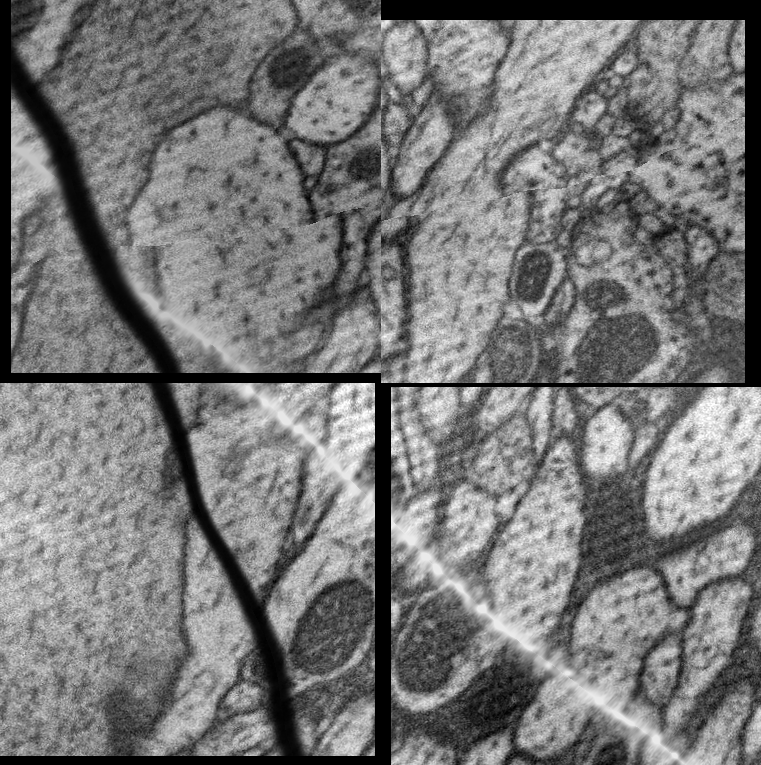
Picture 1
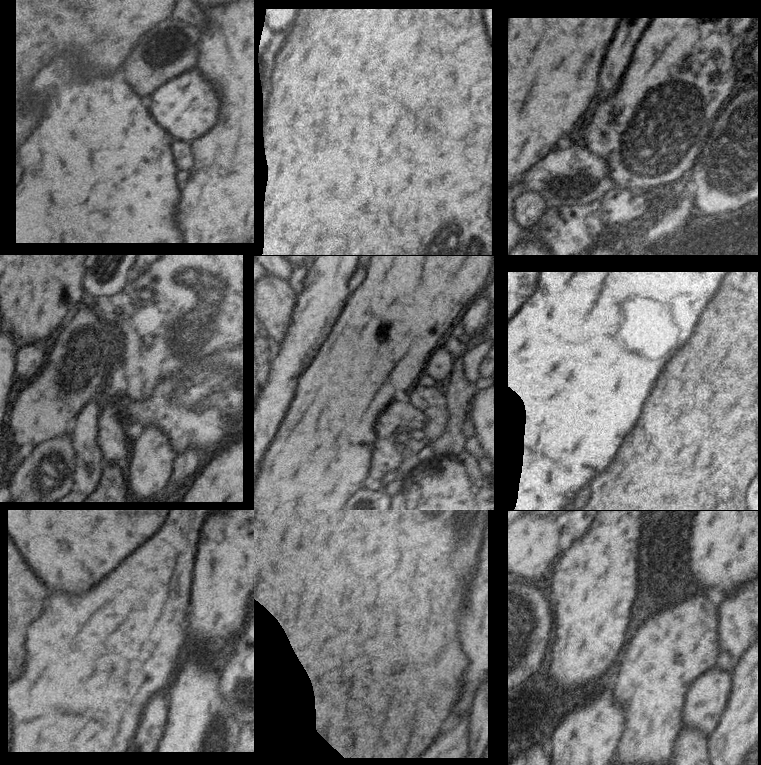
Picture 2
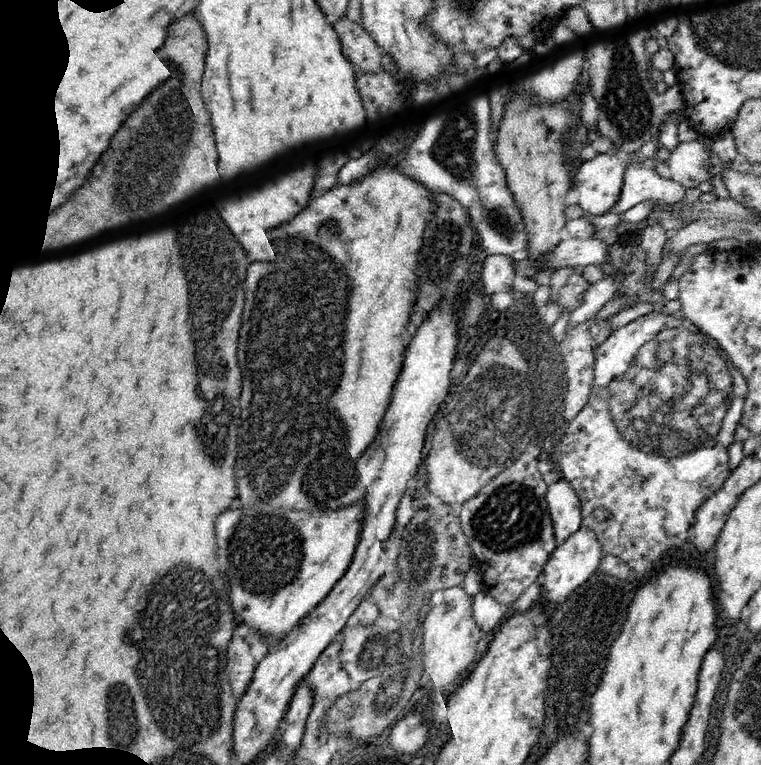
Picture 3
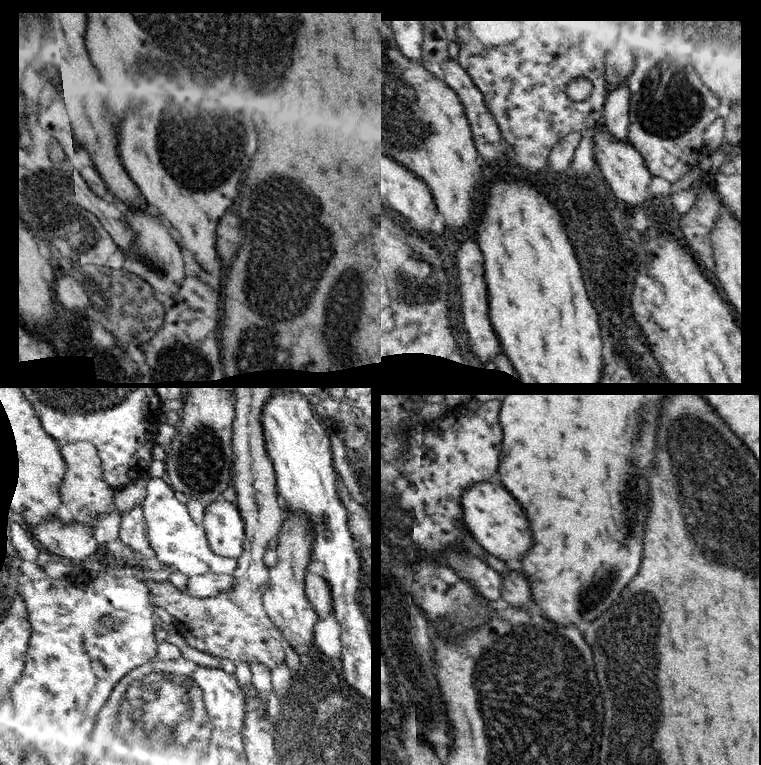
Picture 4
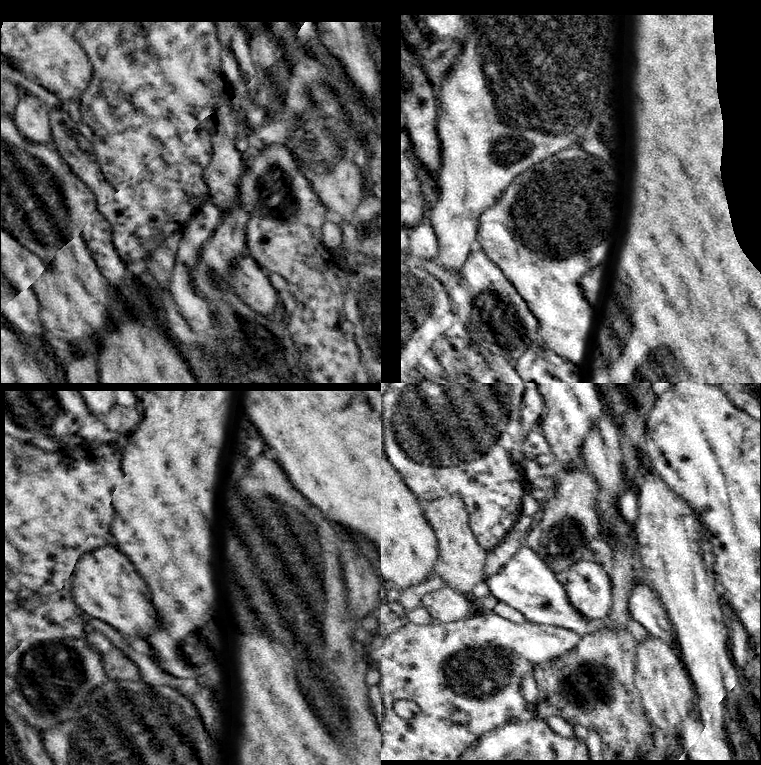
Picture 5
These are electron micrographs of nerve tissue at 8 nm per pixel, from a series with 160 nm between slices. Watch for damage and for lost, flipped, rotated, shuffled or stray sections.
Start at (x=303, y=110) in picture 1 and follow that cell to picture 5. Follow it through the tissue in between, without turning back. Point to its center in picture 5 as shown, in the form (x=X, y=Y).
(x=107, y=588)

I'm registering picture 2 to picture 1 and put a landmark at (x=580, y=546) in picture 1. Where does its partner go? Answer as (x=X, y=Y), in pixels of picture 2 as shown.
(x=643, y=551)

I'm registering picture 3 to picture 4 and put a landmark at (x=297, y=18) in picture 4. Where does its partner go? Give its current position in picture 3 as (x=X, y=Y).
(x=180, y=417)

